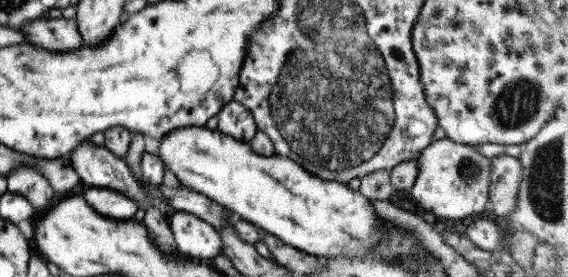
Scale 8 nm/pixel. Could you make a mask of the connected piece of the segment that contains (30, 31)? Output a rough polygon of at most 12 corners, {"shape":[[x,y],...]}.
{"shape":[[29,21],[16,30],[25,43],[55,53],[82,46],[77,23]]}

